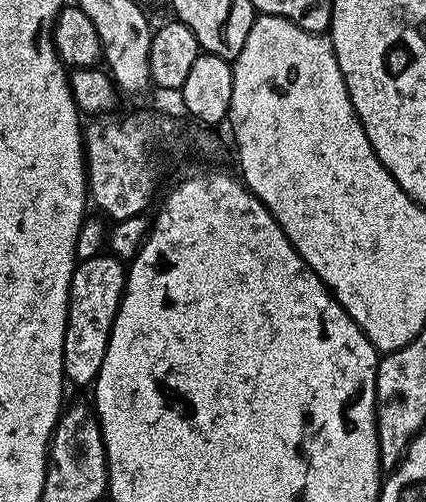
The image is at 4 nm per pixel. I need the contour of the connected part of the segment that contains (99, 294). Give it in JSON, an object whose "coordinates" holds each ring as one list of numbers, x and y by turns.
{"coordinates":[[99,253,90,260,79,262,74,268,70,282,70,312,64,333,62,373,78,387,89,388,100,373,100,365,104,365,104,353,126,287,126,273,123,260,115,259,109,253]]}

